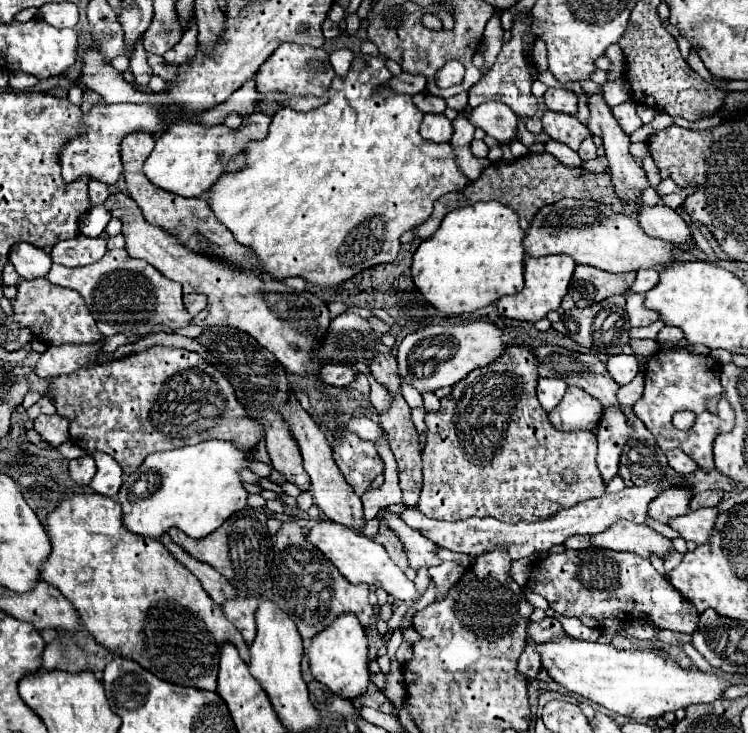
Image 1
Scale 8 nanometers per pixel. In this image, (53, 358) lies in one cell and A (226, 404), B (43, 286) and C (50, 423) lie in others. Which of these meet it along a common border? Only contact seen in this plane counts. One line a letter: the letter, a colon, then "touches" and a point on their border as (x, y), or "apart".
A: touches (73, 371)
B: touches (75, 343)
C: apart

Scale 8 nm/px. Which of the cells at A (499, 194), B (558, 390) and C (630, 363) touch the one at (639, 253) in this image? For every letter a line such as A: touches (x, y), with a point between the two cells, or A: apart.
A: touches (577, 198)
B: apart
C: apart

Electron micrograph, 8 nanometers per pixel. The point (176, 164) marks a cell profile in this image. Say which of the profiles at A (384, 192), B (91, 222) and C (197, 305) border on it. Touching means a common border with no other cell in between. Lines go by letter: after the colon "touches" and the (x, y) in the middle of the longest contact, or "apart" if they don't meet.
A: touches (217, 179)
B: apart
C: apart

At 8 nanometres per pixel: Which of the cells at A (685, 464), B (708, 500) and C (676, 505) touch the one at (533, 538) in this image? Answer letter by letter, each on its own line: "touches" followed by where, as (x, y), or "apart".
A: touches (685, 473)
B: touches (709, 490)
C: touches (664, 491)

